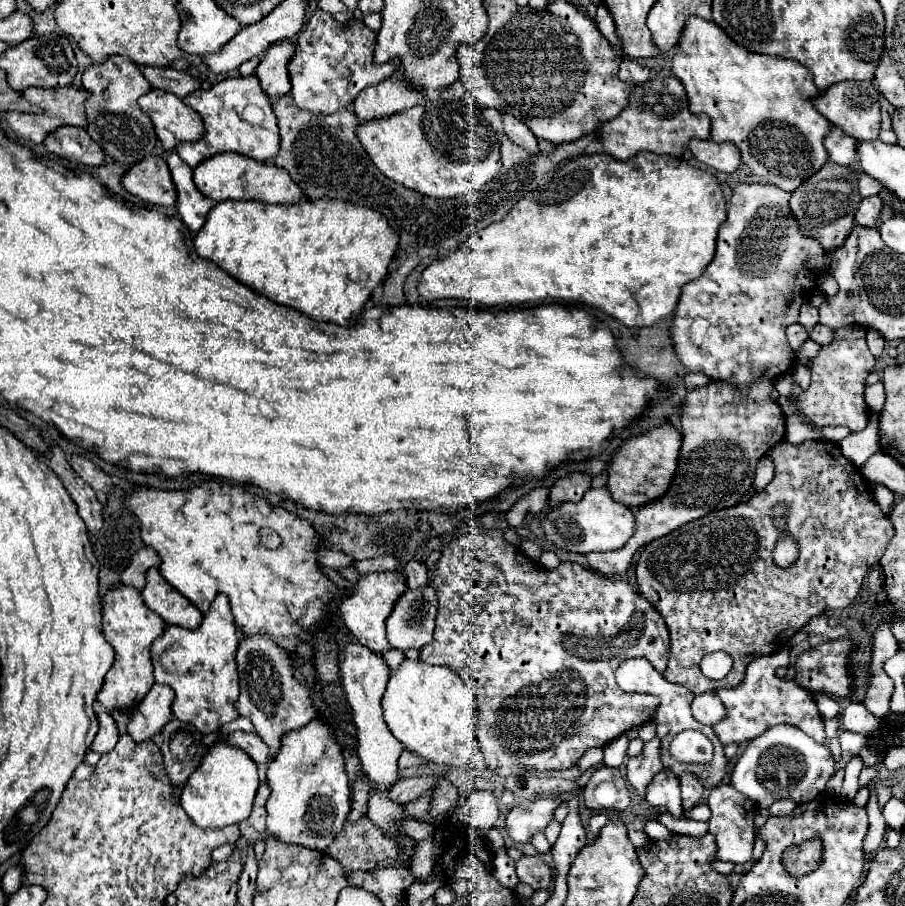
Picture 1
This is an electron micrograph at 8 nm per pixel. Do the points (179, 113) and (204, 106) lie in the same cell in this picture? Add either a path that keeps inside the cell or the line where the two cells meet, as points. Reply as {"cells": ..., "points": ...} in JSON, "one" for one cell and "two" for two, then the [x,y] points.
{"cells":"two","points":[[175,151],[175,148],[180,143],[200,142],[206,134],[203,119],[190,106],[187,106],[183,99]]}

